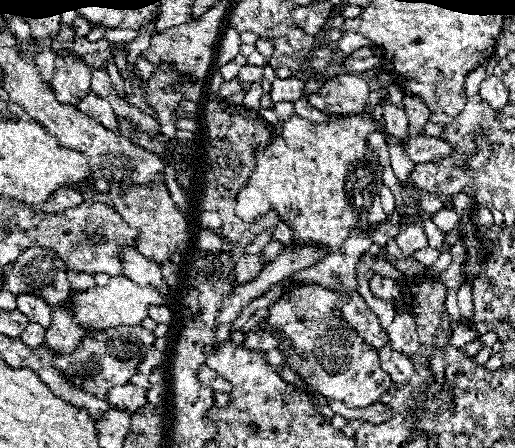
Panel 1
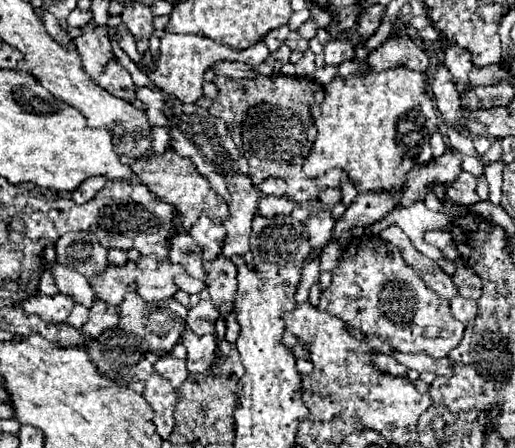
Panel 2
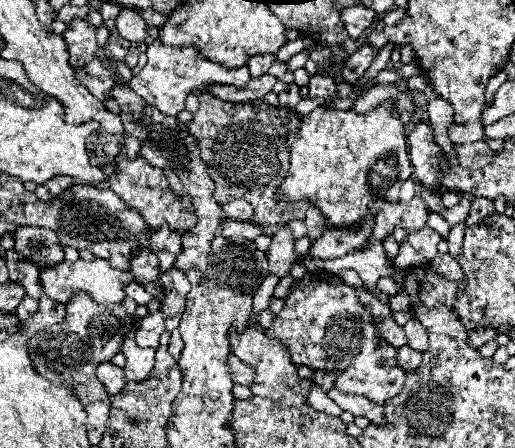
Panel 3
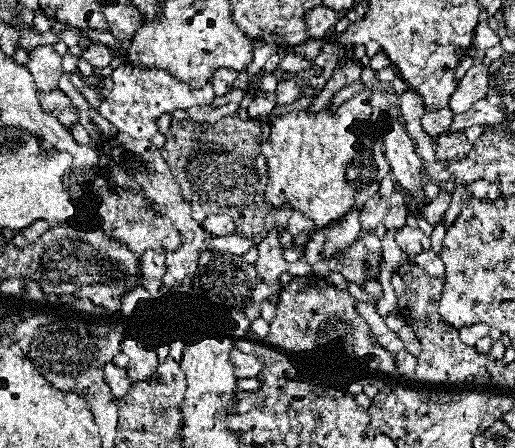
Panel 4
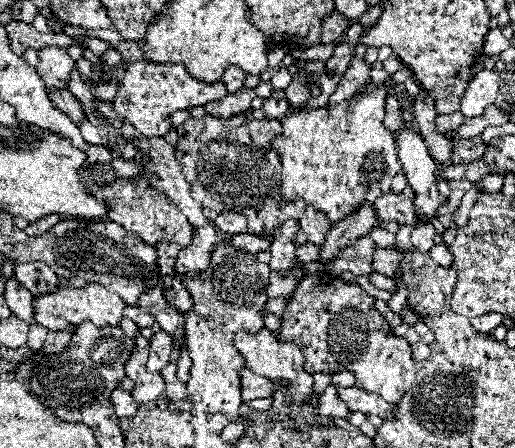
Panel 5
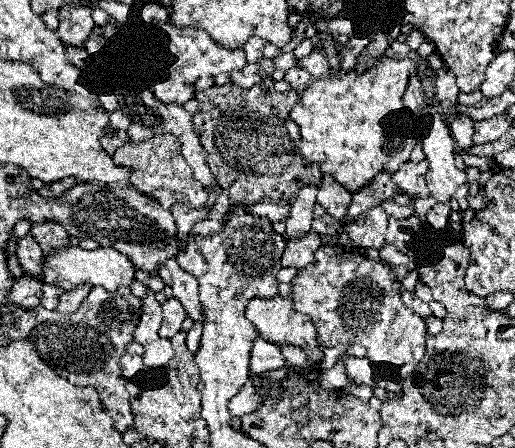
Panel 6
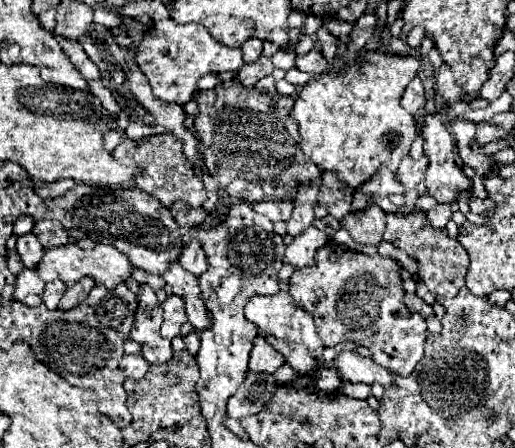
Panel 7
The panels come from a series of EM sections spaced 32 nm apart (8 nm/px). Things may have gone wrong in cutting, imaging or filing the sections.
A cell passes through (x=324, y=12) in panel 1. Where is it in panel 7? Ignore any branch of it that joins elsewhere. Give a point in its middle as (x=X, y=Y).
(x=352, y=13)

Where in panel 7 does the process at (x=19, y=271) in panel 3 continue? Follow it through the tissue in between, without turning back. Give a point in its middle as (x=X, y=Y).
(x=28, y=247)

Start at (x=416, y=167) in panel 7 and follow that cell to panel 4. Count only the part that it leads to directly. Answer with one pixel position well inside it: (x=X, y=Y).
(x=392, y=213)

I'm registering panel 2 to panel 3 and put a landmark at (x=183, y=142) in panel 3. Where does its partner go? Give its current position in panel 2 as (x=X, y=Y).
(x=208, y=127)

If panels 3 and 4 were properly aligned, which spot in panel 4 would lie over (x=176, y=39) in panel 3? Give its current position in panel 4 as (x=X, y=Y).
(x=140, y=63)

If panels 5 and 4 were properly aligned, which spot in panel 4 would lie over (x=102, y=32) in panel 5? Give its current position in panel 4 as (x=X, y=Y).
(x=90, y=30)

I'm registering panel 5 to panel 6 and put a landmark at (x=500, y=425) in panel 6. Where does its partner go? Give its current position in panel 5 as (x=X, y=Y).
(x=492, y=446)

